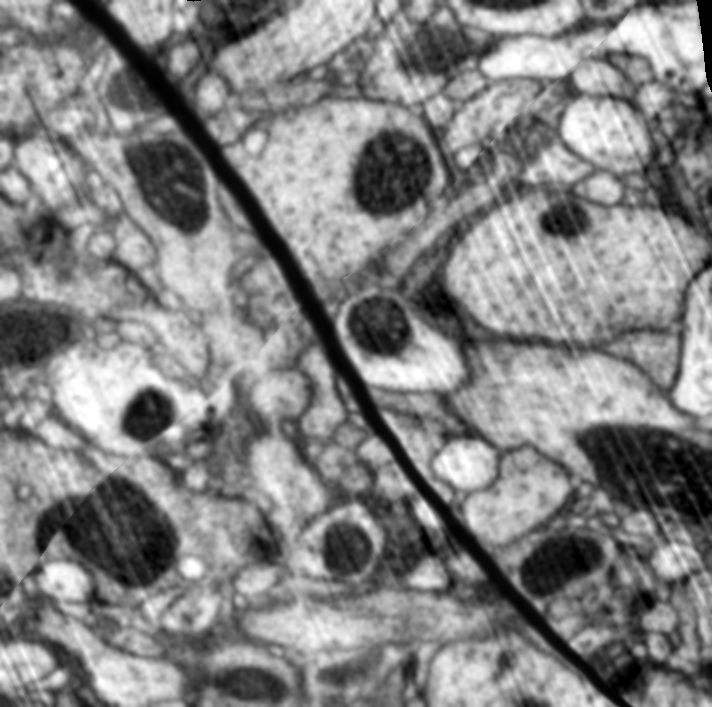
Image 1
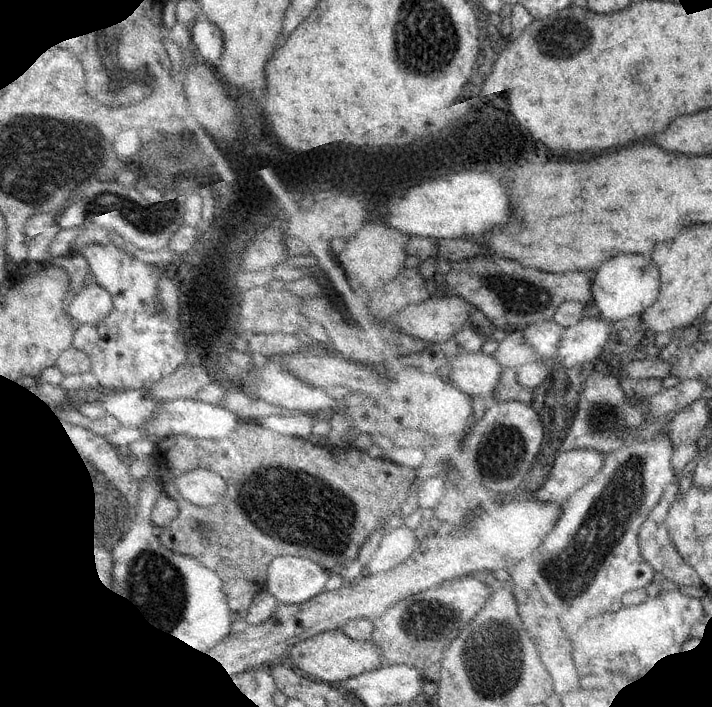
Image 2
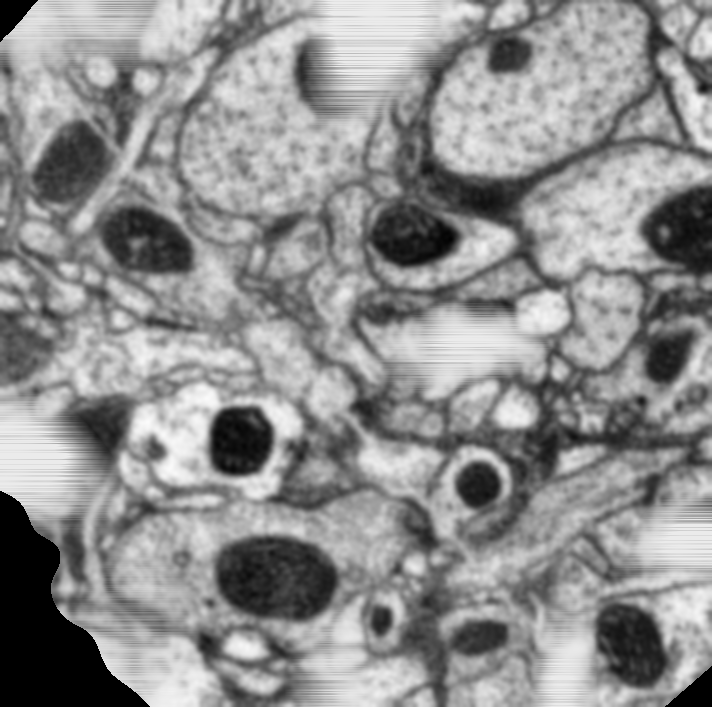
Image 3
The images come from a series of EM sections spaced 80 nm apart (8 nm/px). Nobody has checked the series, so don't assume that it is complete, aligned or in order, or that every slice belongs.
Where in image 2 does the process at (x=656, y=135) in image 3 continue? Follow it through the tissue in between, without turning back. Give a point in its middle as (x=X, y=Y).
(x=711, y=132)

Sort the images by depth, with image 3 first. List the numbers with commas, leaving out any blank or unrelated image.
3, 1, 2

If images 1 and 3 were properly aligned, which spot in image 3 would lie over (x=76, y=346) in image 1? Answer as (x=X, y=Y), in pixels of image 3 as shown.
(x=148, y=414)

